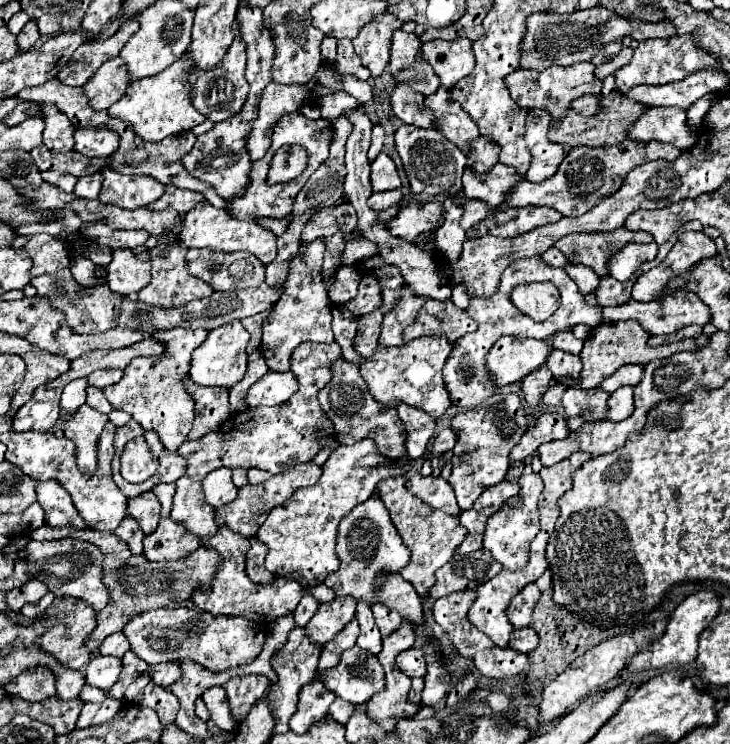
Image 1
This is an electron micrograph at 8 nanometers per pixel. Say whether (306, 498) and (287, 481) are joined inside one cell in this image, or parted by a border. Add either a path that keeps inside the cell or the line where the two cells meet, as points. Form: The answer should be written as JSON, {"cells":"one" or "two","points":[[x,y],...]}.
{"cells":"two","points":[[260,530],[268,514],[276,506],[286,503],[295,494],[295,491],[314,486],[314,484],[318,483],[320,476],[322,476],[322,467]]}

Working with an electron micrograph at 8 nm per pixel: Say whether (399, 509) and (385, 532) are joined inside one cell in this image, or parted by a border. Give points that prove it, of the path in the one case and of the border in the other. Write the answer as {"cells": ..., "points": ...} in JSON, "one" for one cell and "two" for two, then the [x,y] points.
{"cells":"two","points":[[375,491],[388,509],[390,520],[396,527],[397,533],[404,541],[406,548],[411,552],[408,565],[402,568],[399,573]]}

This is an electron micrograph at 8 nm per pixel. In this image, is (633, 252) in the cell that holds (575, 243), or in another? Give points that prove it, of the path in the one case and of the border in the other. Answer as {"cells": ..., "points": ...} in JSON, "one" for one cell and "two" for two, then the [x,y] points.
{"cells":"two","points":[[608,275],[606,262],[624,244],[628,242],[639,242],[642,244],[654,242]]}

